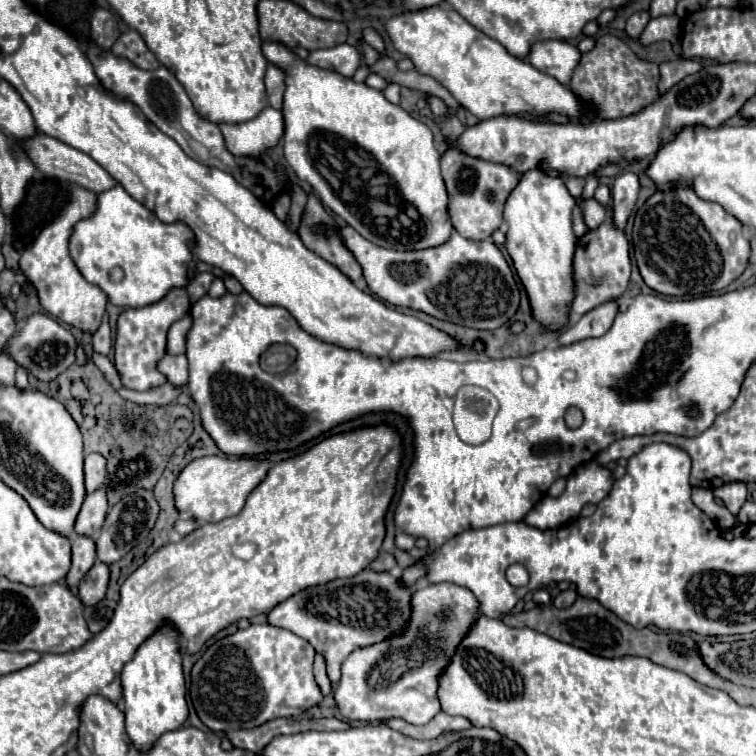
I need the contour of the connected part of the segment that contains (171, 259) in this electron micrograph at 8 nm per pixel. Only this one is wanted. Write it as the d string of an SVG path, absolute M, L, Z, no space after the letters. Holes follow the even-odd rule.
M116 185L110 191L100 193L96 213L90 219L82 219L74 227L74 233L70 239L70 255L72 255L74 263L78 265L80 273L84 275L84 279L98 285L114 305L144 307L144 305L152 305L152 303L160 301L162 297L166 297L168 289L188 285L190 275L196 271L196 257L190 249L192 243L194 243L194 233L188 229L188 225L184 225L180 221L162 223L150 209L146 209L142 203L132 199L122 185ZM116 265L120 265L126 273L124 281L120 281L120 283L112 283L108 277L110 269Z

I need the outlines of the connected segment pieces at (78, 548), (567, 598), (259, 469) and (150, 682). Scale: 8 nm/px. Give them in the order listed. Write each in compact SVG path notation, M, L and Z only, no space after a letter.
M72 535L70 541L72 541L72 567L66 575L66 583L68 587L74 587L94 565L96 543L92 537L84 537L84 535Z
M572 589L562 591L562 593L554 599L554 605L556 605L558 609L564 609L564 607L572 605L572 601L576 601L576 597L578 597L578 593L576 593L576 591L572 591Z
M200 457L188 463L174 481L174 503L180 513L190 513L196 523L210 523L210 521L222 521L226 517L238 515L244 507L246 497L252 493L252 489L266 477L270 469L270 463L256 461L250 457Z
M160 627L150 639L140 645L134 659L128 661L122 669L122 687L126 733L140 753L152 749L162 733L182 727L182 723L188 719L188 705L184 697L186 685L182 675L180 641L174 627Z

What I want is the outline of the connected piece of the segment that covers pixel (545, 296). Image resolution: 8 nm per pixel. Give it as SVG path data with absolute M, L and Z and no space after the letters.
M542 167L530 169L530 171L522 173L518 185L514 187L514 191L510 193L510 197L504 205L504 221L508 223L506 249L514 261L514 267L516 267L516 273L518 273L522 285L526 287L534 317L550 329L560 329L568 323L568 311L570 311L570 303L574 299L572 257L574 257L578 237L572 229L572 211L574 211L576 199L568 193L564 179L566 179L564 175L548 175Z

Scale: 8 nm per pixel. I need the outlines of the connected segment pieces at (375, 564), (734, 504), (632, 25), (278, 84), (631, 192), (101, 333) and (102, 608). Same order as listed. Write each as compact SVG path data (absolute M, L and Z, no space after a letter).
M380 551L380 555L368 565L372 571L392 571L394 567L396 567L396 561L394 561L394 557L390 555L390 553L386 553L386 551Z
M736 481L736 483L726 483L726 485L722 485L722 487L716 487L716 489L714 489L714 495L724 501L726 509L728 509L730 513L738 513L740 507L744 505L744 501L746 501L746 485L740 483L740 481Z
M638 11L634 13L628 21L626 21L626 35L632 37L632 39L638 39L640 33L644 31L644 27L648 25L650 21L650 13L648 11Z
M270 65L266 71L266 91L268 105L274 109L282 109L282 93L284 93L284 73L282 69Z
M618 175L614 179L614 185L612 185L612 201L614 201L612 217L614 217L614 223L618 229L626 227L626 219L628 219L630 211L635 210L638 191L640 191L640 183L638 183L636 175Z
M108 313L104 315L104 321L102 321L100 329L94 333L92 345L94 345L94 351L98 351L98 353L102 353L102 355L108 355L108 353L110 353L112 333L110 333L110 323L108 323Z
M108 599L100 601L98 605L84 607L84 619L88 623L90 633L98 633L98 631L102 631L108 625L108 621L112 619L114 607L116 607L116 603L114 601L108 601Z

